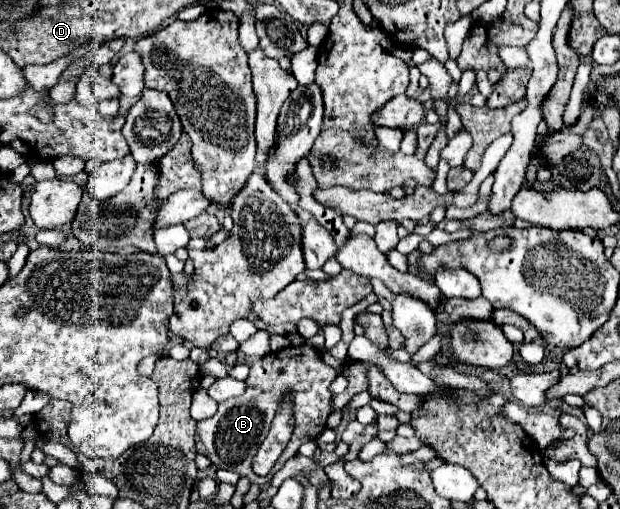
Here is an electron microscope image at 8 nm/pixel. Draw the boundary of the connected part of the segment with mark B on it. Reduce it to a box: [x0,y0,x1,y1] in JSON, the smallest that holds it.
[195,346,337,486]

